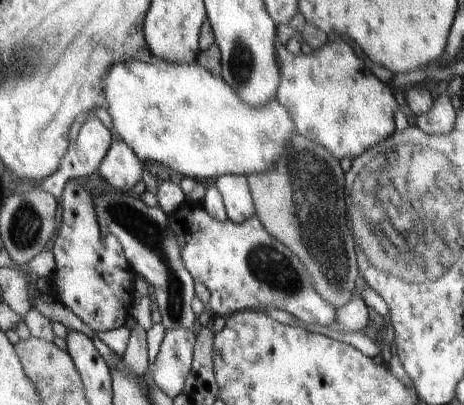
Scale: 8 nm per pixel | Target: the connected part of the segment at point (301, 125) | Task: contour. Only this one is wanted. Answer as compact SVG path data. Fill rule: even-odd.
M331 38L322 48L300 55L275 44L280 67L276 100L288 110L296 131L322 145L339 161L360 156L386 140L394 130L394 114L399 110L395 91L364 65L342 38Z

